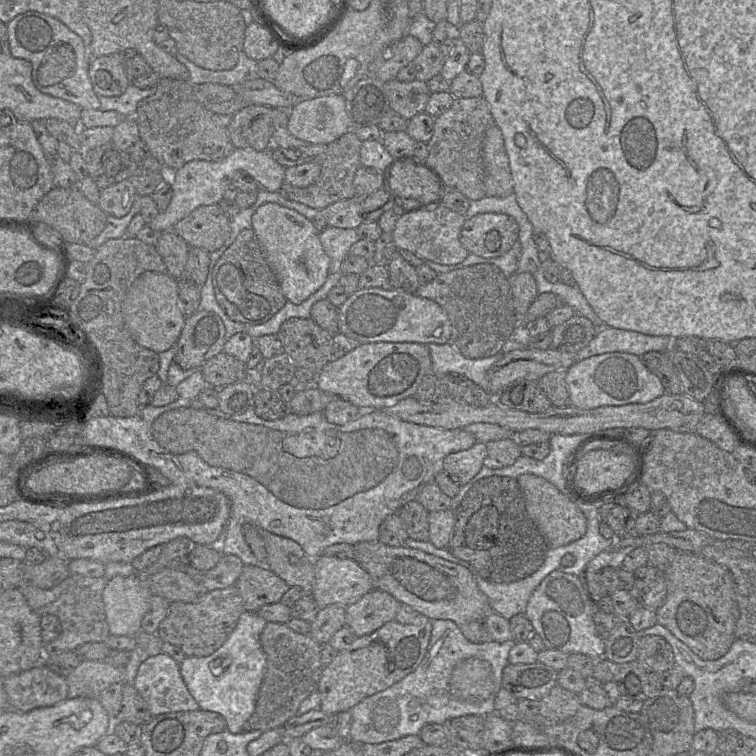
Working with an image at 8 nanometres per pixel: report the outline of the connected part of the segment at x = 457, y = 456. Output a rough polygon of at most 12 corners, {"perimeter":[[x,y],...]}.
{"perimeter":[[486,445],[448,454],[443,472],[468,483],[484,466]]}

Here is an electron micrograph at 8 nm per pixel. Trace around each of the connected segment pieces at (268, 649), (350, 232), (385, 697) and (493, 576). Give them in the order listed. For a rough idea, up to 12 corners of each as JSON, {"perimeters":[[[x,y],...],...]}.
{"perimeters":[[[267,622],[266,670],[244,731],[281,728],[317,691],[310,635]],[[327,226],[319,239],[329,257],[329,273],[360,238],[355,229]],[[432,620],[418,667],[351,710],[349,740],[494,713],[514,641]],[[517,480],[476,481],[446,550],[484,580],[541,568],[548,544]]]}

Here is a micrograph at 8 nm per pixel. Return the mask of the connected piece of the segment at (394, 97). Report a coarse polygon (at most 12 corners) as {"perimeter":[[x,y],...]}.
{"perimeter":[[425,82],[384,83],[389,106],[405,119],[424,112]]}

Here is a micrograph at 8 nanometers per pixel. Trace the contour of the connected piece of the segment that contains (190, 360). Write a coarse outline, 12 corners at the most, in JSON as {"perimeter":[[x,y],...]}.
{"perimeter":[[198,310],[185,319],[173,361],[201,369],[223,351],[221,318]]}

